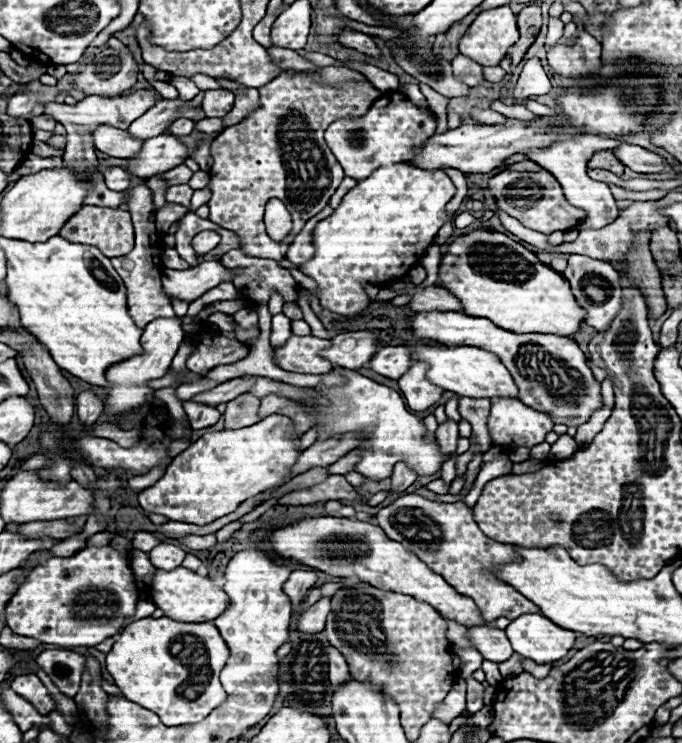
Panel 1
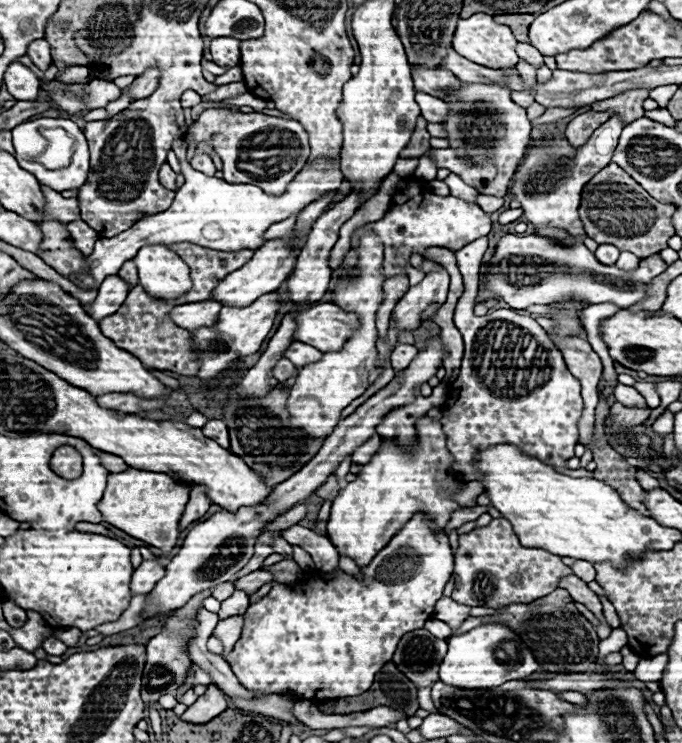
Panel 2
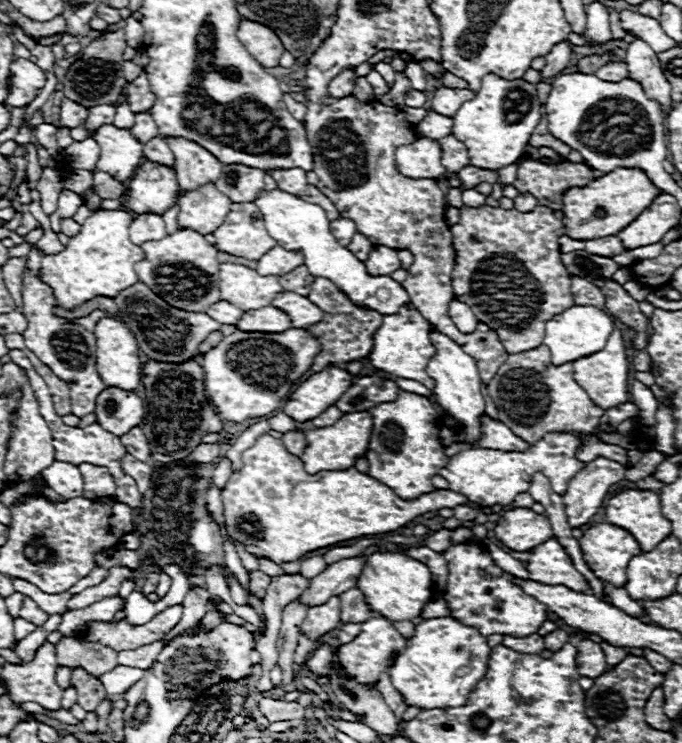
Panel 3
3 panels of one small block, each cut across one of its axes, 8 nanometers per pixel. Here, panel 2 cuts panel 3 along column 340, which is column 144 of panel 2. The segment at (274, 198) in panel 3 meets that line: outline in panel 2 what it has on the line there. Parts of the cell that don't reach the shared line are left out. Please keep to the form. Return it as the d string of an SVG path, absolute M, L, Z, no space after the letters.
M144 246L134 256L134 262L138 266L138 282L152 298L174 300L190 290L190 268L166 246Z

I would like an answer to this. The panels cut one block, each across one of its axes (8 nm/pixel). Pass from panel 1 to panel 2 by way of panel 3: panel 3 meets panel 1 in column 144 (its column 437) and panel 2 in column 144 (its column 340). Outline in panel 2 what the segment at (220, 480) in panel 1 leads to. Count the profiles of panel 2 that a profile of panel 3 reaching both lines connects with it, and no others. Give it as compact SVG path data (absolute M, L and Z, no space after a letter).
M130 468L120 474L108 476L108 486L104 498L98 502L98 510L112 526L124 530L126 534L148 542L164 552L170 552L178 540L178 518L182 518L182 510L186 508L190 494L190 486L176 482L172 476L162 472L146 472Z

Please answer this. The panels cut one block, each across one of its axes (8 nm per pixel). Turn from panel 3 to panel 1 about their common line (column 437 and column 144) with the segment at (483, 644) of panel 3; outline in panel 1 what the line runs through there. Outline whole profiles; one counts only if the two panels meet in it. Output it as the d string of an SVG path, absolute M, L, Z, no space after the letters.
M162 616L136 620L122 634L118 634L114 648L106 654L106 670L130 702L158 714L166 726L182 726L200 722L216 706L226 702L226 692L222 690L218 676L228 658L230 650L212 622L174 622Z

